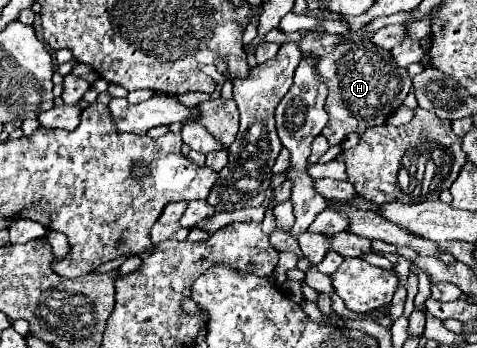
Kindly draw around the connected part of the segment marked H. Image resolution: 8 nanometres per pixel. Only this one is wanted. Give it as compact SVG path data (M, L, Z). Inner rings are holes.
M278 27L270 29L264 41L274 41L278 45L284 45L286 41L298 41L298 45L302 45L304 57L306 53L314 53L314 57L318 57L318 75L328 87L326 113L330 115L330 121L322 133L330 145L342 143L348 133L364 133L374 125L384 125L386 117L398 105L402 105L412 87L406 69L400 69L394 63L390 51L376 47L372 41L342 41L338 35L314 31L286 33Z

